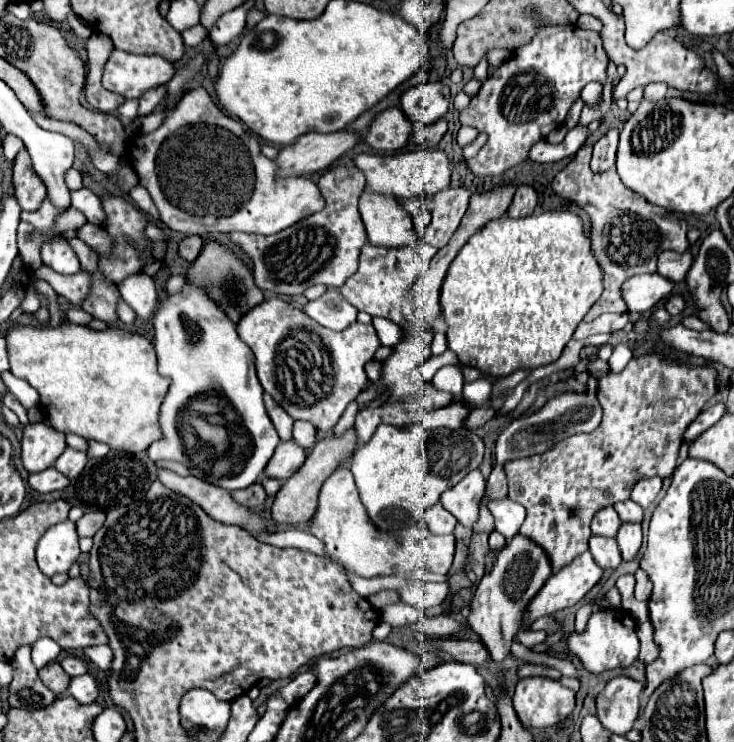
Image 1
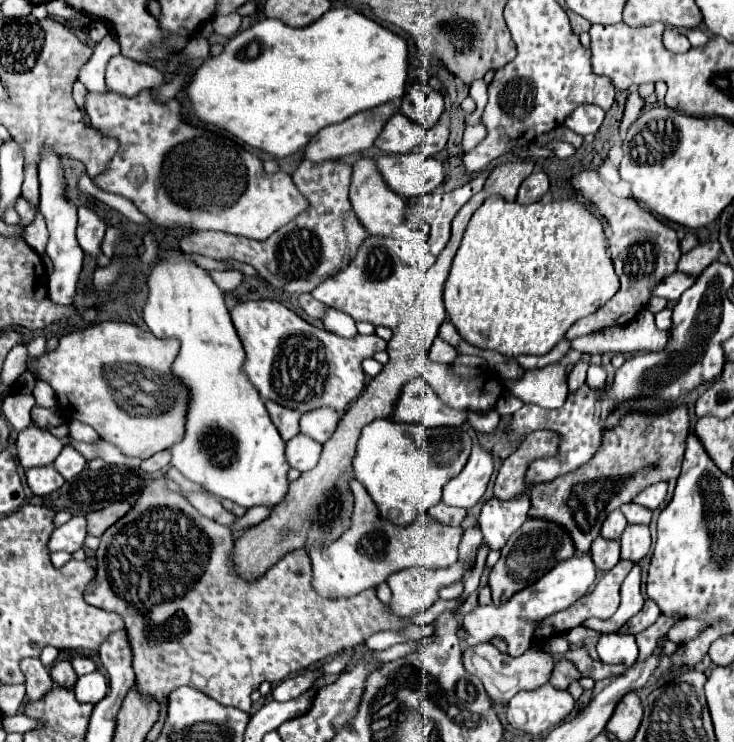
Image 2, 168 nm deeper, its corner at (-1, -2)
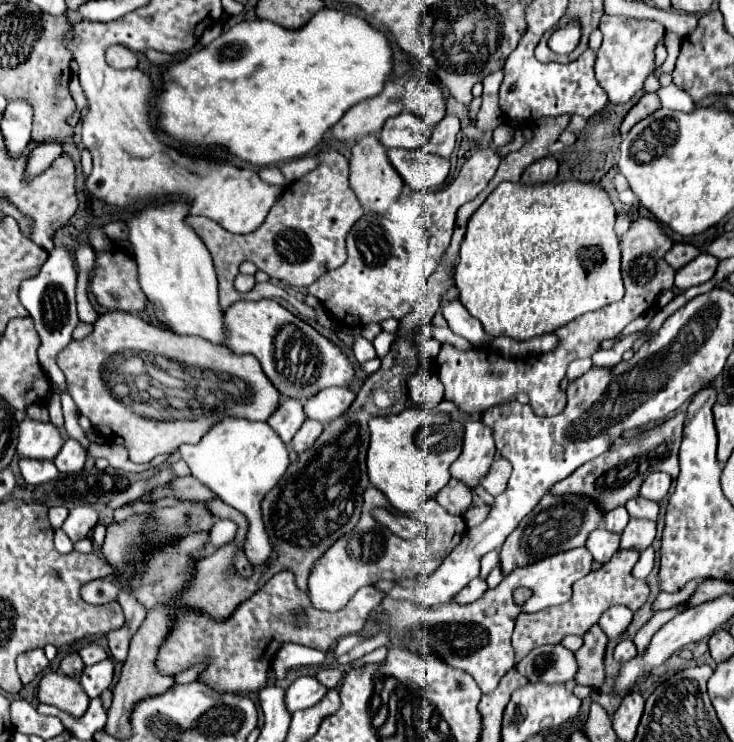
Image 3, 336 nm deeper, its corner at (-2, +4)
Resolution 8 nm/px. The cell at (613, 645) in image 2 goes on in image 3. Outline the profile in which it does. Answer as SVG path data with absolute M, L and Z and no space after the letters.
M621 638L621 640L617 642L615 650L613 650L613 658L615 658L617 662L627 662L627 660L631 660L635 654L637 654L637 648L635 648L633 640L629 640L629 638Z

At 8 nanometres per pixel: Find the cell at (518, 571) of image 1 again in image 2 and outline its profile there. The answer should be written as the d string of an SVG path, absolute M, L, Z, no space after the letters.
M528 518L516 534L508 540L508 544L502 550L500 560L490 570L488 586L492 588L492 600L496 604L506 602L512 594L522 590L522 586L528 586L530 582L536 582L542 574L552 570L556 564L560 564L566 558L572 558L576 554L574 542L568 534L568 530L556 522L542 520L542 518Z

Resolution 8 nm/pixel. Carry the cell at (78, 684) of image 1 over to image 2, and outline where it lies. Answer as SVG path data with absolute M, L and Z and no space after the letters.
M92 672L92 674L84 674L78 678L78 682L74 684L74 692L76 692L76 698L80 702L90 702L90 704L96 704L100 702L106 692L108 692L108 682L104 678L102 672Z

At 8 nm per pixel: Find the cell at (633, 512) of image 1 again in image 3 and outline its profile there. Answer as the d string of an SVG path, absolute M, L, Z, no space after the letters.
M641 496L631 498L631 500L625 504L625 508L627 508L627 512L629 512L631 518L657 520L657 514L659 514L659 506L657 506L657 502L647 500L647 498L641 498Z

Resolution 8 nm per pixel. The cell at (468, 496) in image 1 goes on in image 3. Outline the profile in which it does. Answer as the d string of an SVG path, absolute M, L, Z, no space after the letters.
M471 420L465 424L465 442L463 452L449 468L451 478L461 480L469 490L477 488L483 476L489 474L495 458L493 430L479 420Z

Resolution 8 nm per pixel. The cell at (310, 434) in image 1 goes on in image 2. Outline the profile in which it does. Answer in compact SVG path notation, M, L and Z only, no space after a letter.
M322 406L322 408L310 410L310 412L302 414L302 418L300 418L300 432L308 434L310 438L316 438L316 442L324 444L338 428L340 418L342 418L342 414L336 412L334 408Z

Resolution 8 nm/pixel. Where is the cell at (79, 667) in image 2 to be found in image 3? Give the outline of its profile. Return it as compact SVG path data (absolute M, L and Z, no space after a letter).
M95 644L85 646L79 654L81 654L81 658L83 658L83 664L85 664L85 666L97 664L97 662L101 662L101 660L105 660L105 658L107 658L105 650L101 650L101 648L99 648L99 646L95 646Z

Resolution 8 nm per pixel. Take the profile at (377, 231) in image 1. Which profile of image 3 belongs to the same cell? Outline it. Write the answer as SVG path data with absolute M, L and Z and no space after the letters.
M363 136L357 140L357 144L351 150L351 158L349 158L349 166L351 166L351 190L355 192L359 204L367 210L367 212L377 212L377 214L387 214L389 206L399 198L401 188L403 188L403 180L401 176L395 172L395 168L389 164L387 152L381 146L381 142L377 140L377 136Z

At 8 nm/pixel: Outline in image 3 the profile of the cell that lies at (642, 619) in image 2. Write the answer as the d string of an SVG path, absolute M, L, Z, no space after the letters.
M693 580L693 582L689 582L689 584L685 586L685 590L681 590L679 594L665 594L665 592L661 592L661 594L655 598L655 602L653 602L653 610L657 612L657 610L663 610L663 608L673 608L673 606L681 604L683 600L687 600L687 598L693 594L693 590L695 590L701 582L703 582L703 580Z

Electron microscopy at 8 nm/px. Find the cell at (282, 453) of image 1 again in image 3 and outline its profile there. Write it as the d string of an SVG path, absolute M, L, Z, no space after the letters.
M305 420L303 426L301 426L301 430L293 436L291 448L293 448L297 454L313 448L315 442L317 442L317 438L321 436L321 432L323 432L321 422L317 422L317 420Z

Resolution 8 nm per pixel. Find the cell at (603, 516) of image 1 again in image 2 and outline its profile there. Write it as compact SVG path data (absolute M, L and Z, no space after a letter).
M614 510L602 524L602 536L608 538L608 540L620 540L620 534L624 532L626 528L626 518L620 510Z

